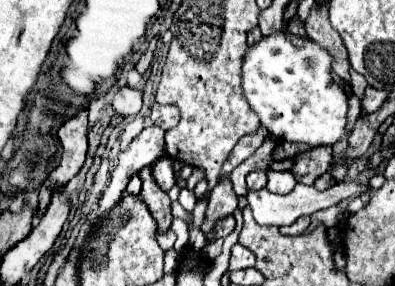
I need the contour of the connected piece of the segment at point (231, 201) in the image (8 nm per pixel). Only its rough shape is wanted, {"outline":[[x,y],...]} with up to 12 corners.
{"outline":[[230,179],[212,189],[202,223],[206,243],[216,239],[214,225],[232,215],[238,197]]}

